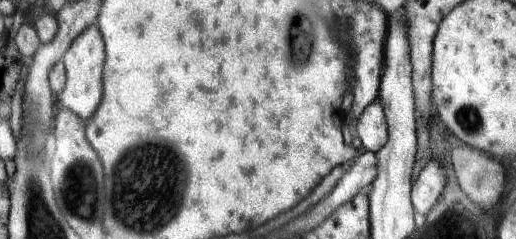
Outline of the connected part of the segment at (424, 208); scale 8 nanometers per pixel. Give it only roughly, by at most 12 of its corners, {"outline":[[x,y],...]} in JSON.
{"outline":[[431,158],[415,180],[415,212],[425,216],[441,198],[444,166]]}

